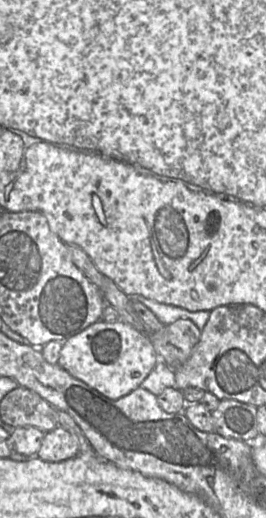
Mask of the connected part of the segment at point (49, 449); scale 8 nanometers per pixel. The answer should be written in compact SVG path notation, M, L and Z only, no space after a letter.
M57 426L45 433L37 456L46 462L61 462L78 454L77 439L63 427Z

